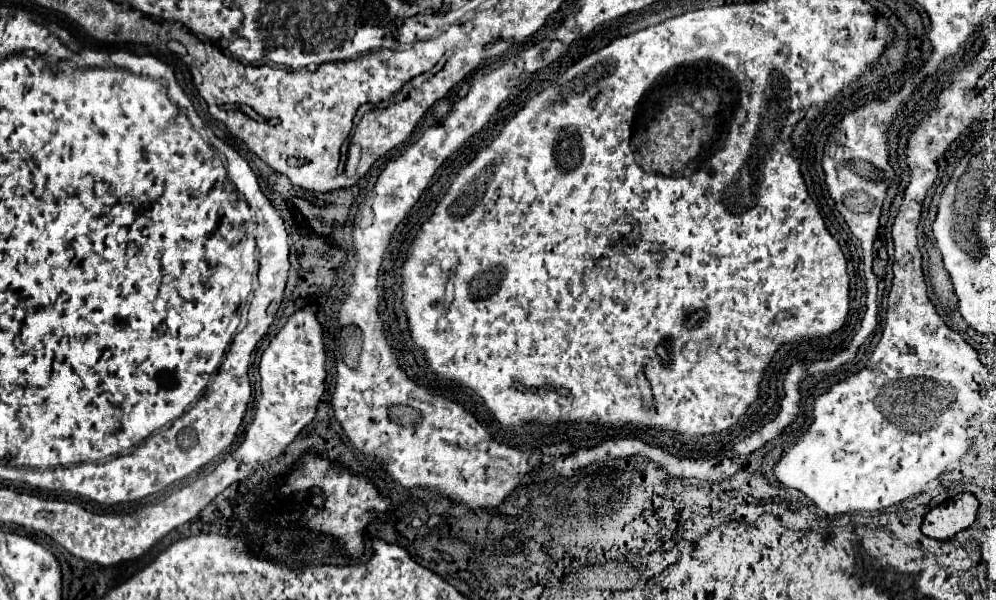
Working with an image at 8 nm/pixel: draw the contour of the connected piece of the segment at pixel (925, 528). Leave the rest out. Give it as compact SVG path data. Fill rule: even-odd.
M958 494L942 504L938 504L936 508L932 508L926 516L924 516L924 522L922 522L922 534L928 536L928 538L936 538L936 540L948 540L952 538L956 532L960 530L966 530L978 516L978 500L972 496L972 494Z

